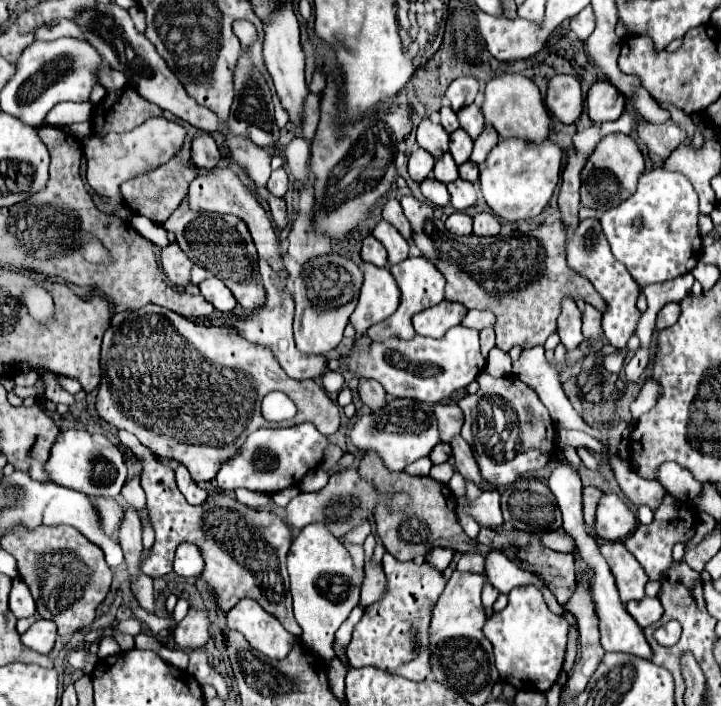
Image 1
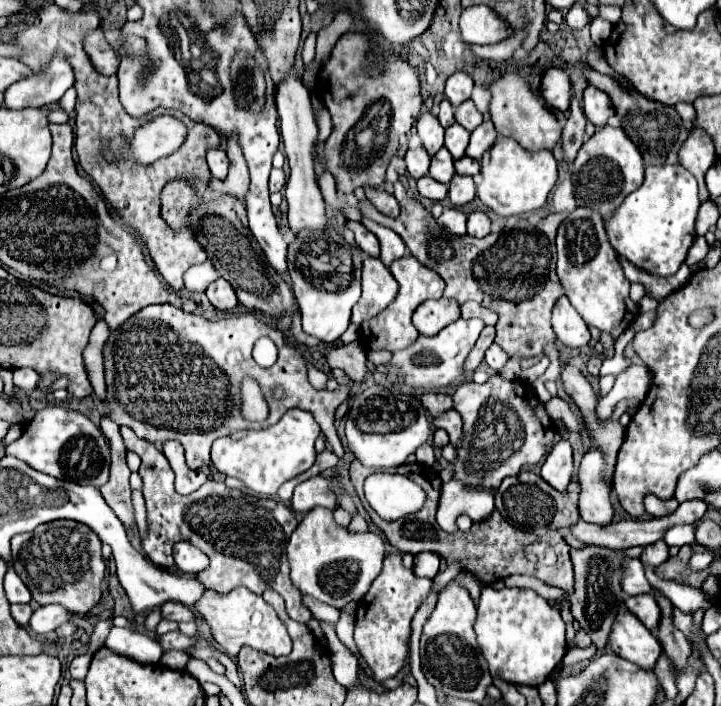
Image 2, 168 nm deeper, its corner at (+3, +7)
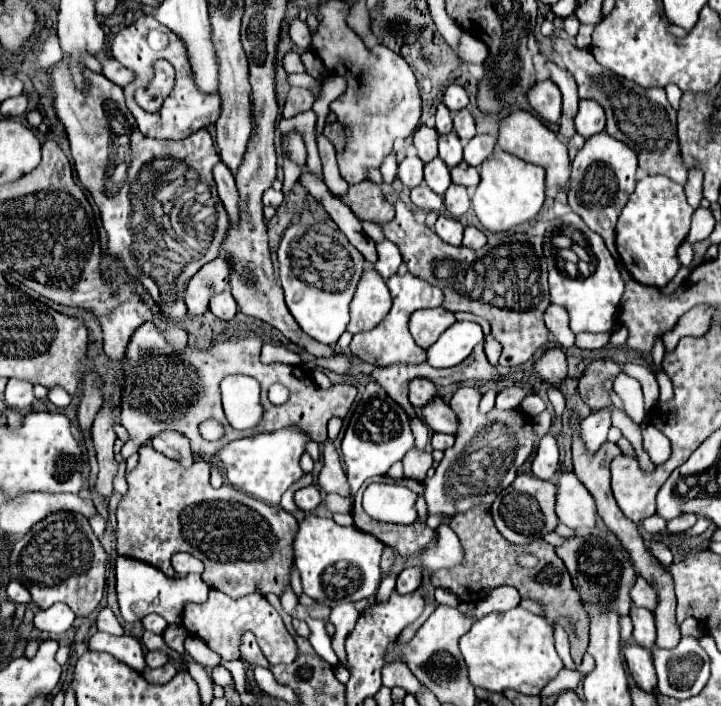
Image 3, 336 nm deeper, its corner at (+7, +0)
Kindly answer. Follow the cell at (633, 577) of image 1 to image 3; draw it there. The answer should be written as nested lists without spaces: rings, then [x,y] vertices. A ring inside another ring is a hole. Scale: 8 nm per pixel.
[[[637,577],[635,587],[631,589],[631,599],[633,599],[633,603],[635,603],[637,607],[649,609],[649,611],[655,611],[655,607],[657,607],[655,589],[653,589],[643,577]]]

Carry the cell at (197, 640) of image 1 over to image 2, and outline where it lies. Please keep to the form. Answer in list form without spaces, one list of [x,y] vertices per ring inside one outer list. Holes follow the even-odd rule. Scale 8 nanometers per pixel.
[[[175,630],[175,632],[167,632],[161,636],[161,646],[163,650],[187,650],[197,642],[197,636],[185,636],[183,632]]]

